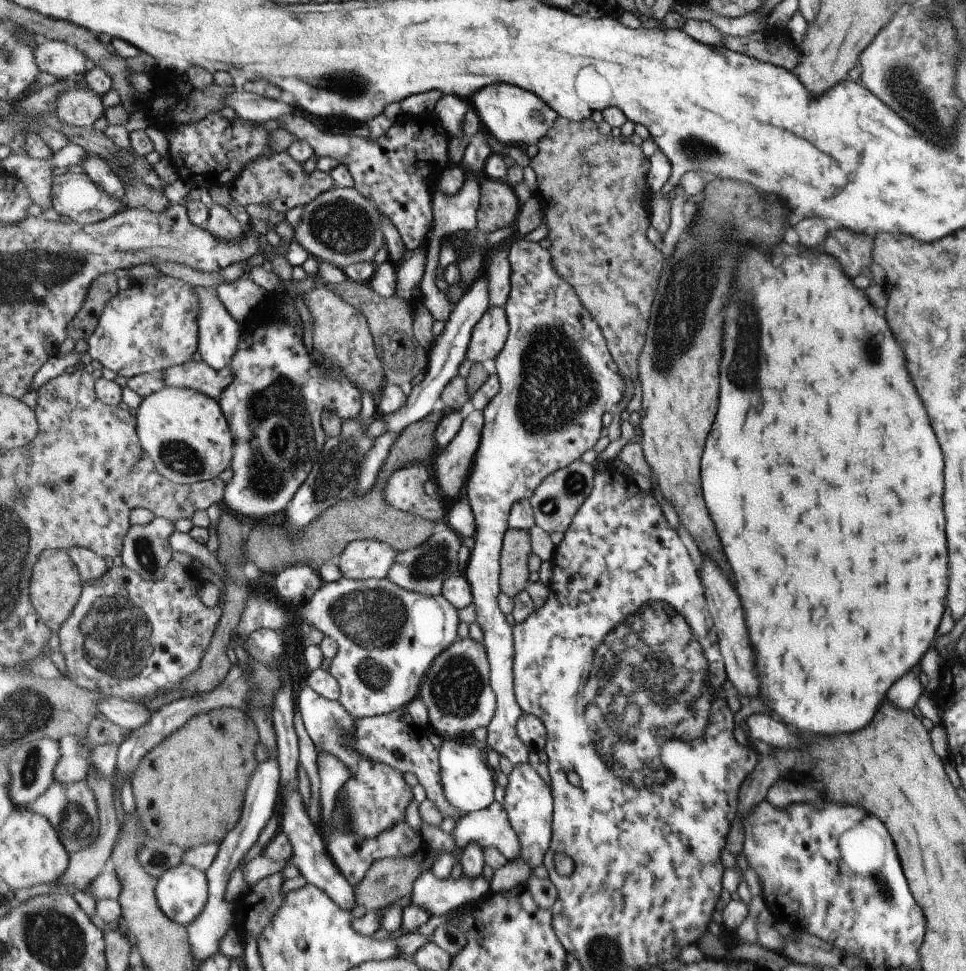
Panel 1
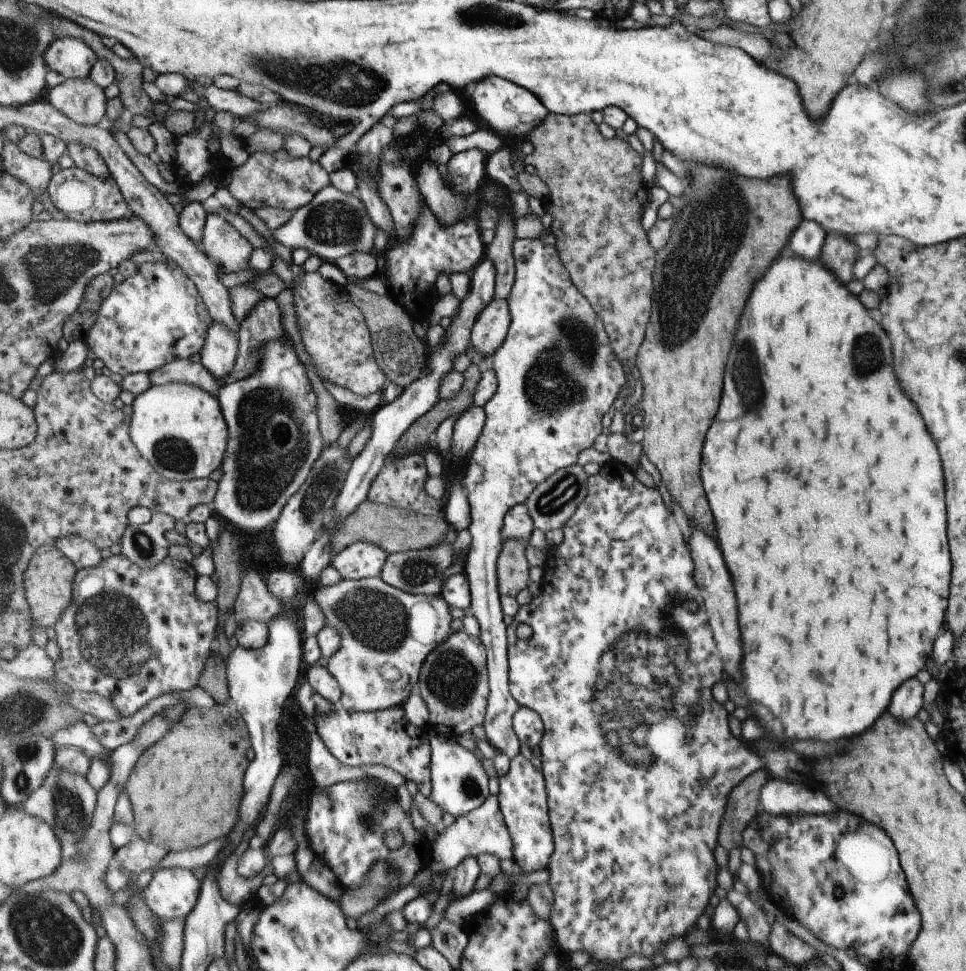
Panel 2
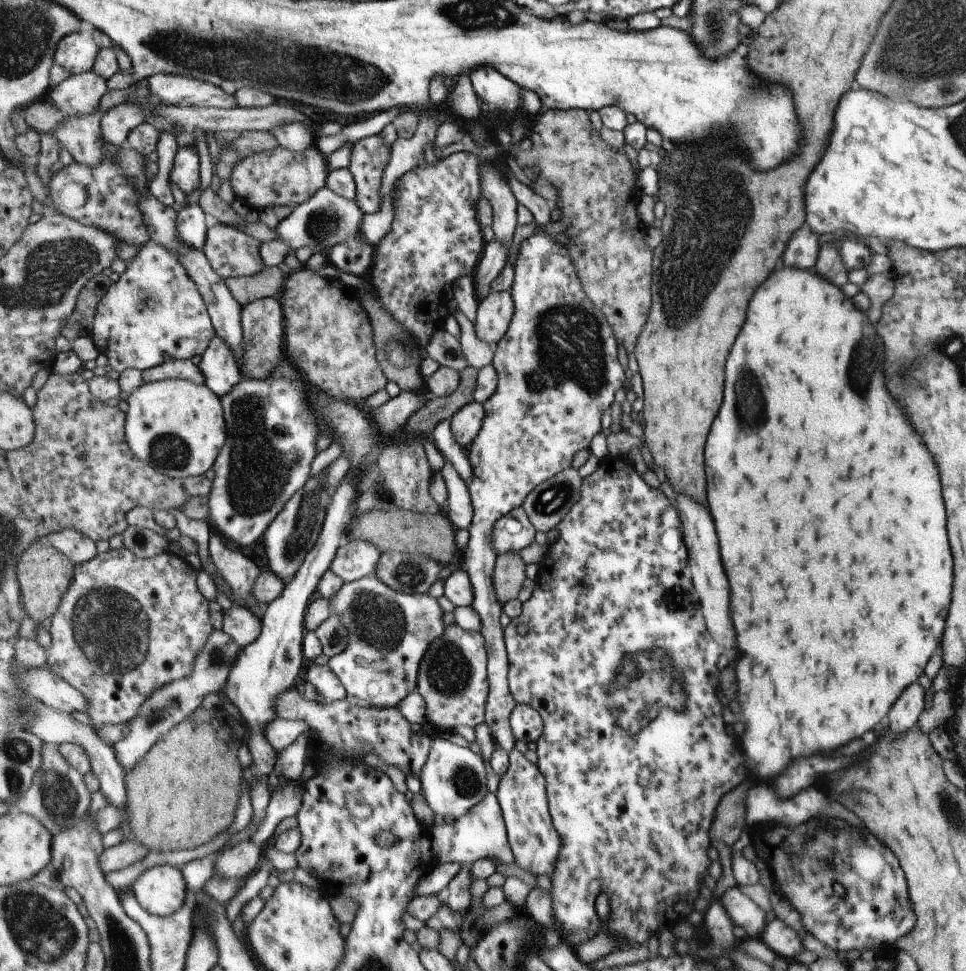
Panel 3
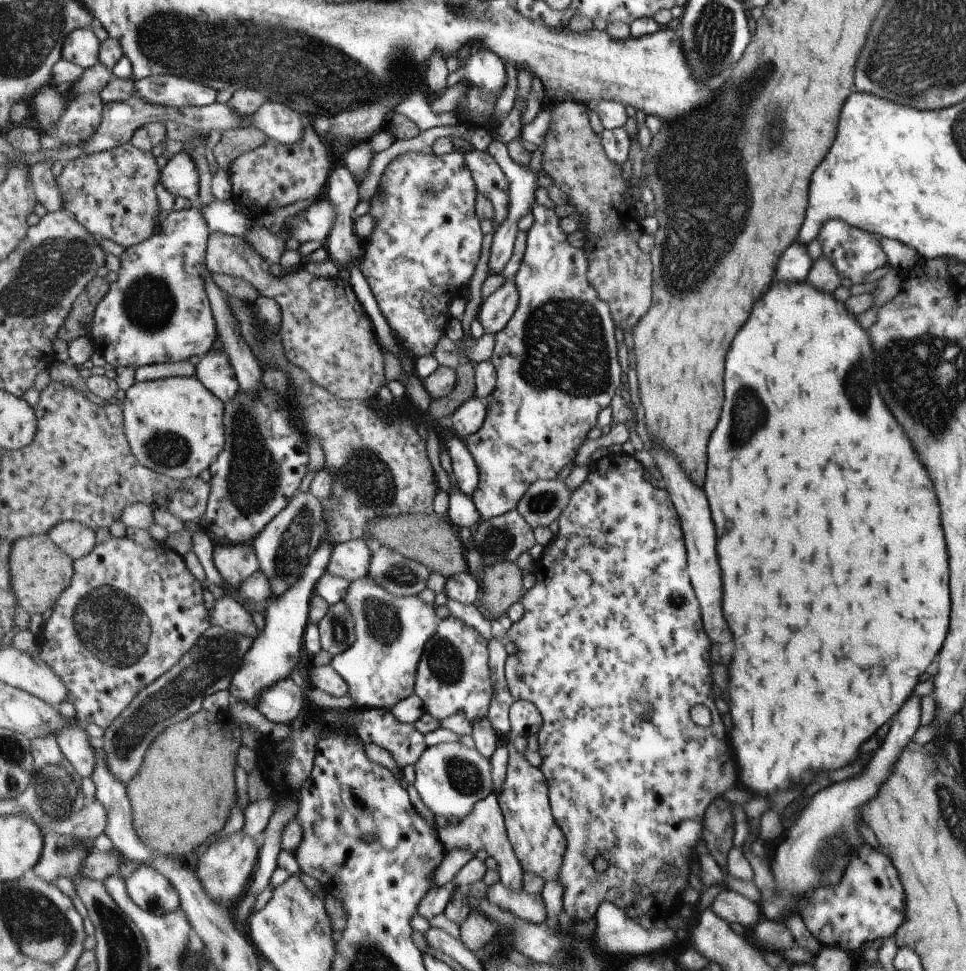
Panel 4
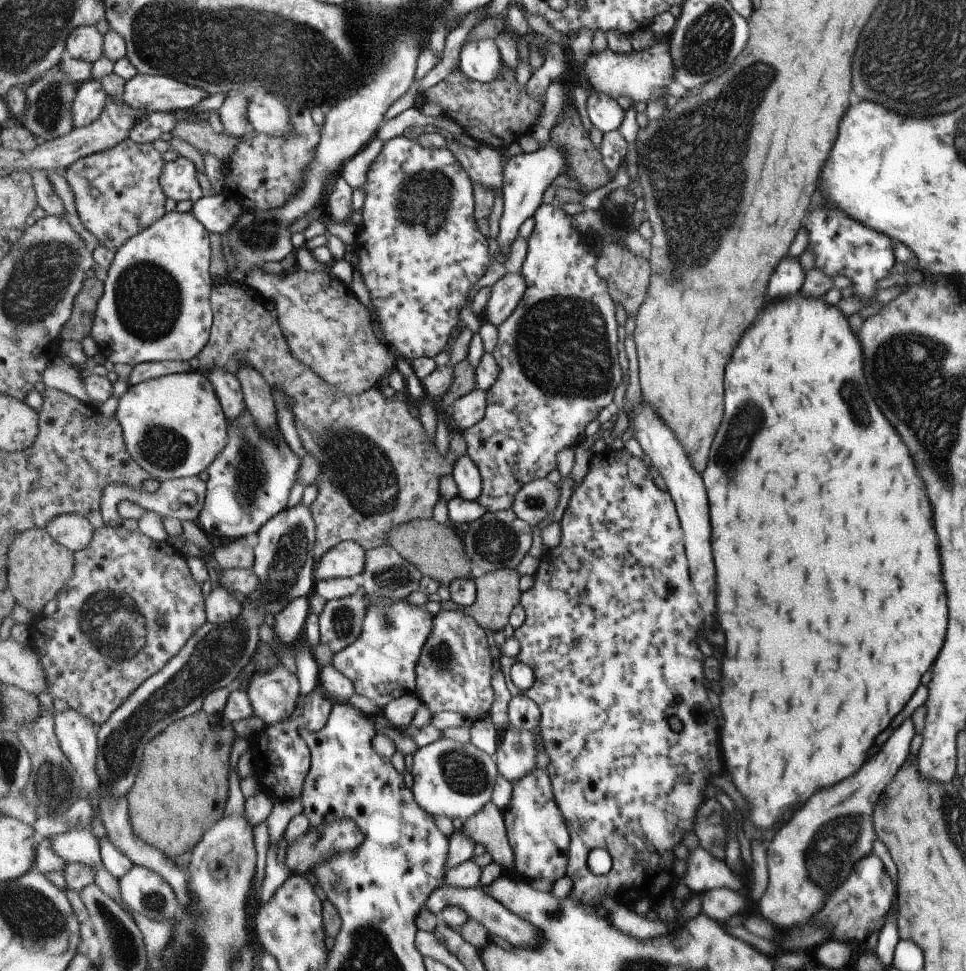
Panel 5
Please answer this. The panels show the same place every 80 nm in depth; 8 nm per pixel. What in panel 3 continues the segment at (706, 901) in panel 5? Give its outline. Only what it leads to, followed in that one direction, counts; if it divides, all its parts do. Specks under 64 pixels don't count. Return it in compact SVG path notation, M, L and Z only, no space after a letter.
M731 887L727 894L721 896L731 918L735 924L742 926L746 934L759 940L759 935L764 929L764 912L755 906L739 888Z

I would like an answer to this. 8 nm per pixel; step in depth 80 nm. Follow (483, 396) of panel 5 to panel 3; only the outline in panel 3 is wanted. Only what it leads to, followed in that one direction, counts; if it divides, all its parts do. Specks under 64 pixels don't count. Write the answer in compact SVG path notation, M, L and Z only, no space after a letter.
M475 400L452 416L450 421L452 422L453 434L463 448L469 450L469 446L481 432L486 416L485 405Z

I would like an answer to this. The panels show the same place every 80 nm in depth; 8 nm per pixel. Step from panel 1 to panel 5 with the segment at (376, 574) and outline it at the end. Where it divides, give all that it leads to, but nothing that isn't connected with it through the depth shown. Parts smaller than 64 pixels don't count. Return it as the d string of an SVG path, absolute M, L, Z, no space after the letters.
M343 541L334 546L314 570L315 581L354 577L366 570L367 549L359 541Z

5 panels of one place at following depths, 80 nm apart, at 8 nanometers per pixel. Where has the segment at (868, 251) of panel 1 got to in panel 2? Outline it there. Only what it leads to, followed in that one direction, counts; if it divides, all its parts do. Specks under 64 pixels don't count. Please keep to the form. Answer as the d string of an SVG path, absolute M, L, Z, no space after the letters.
M826 233L820 252L819 260L825 268L829 268L845 285L854 279L854 262L866 253L839 233Z

